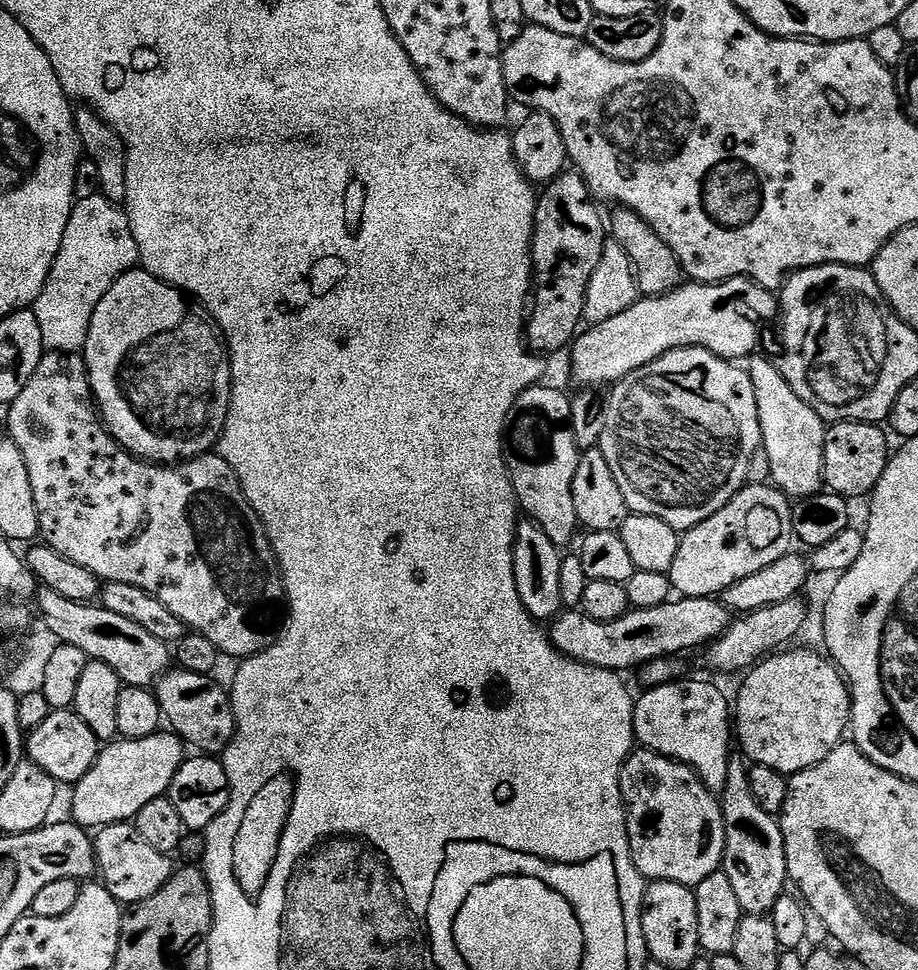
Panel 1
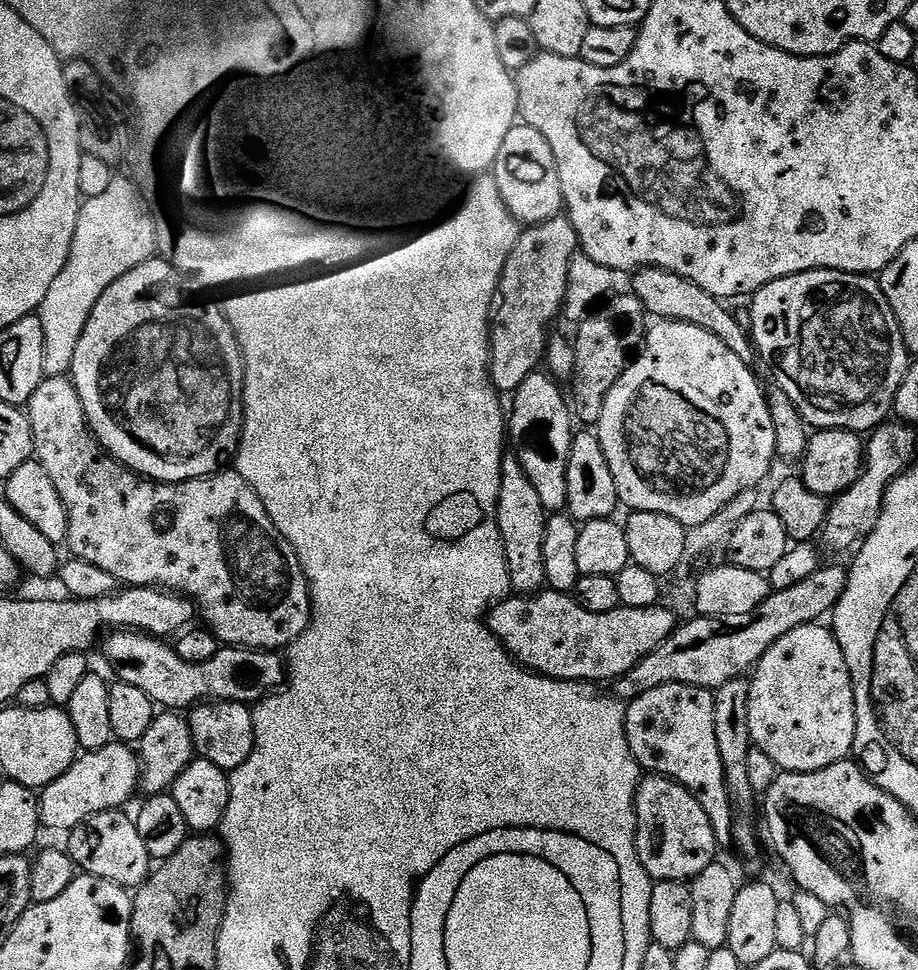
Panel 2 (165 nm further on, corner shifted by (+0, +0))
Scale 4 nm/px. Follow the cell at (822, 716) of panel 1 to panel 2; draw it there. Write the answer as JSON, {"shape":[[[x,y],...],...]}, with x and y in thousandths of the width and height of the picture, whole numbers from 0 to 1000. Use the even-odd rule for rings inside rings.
{"shape":[[[893,641],[879,643],[847,658],[824,686],[817,704],[819,765],[830,773],[830,777],[843,781],[846,792],[856,796],[890,796],[929,778],[932,770],[932,721],[917,666],[913,666],[905,646]]]}

